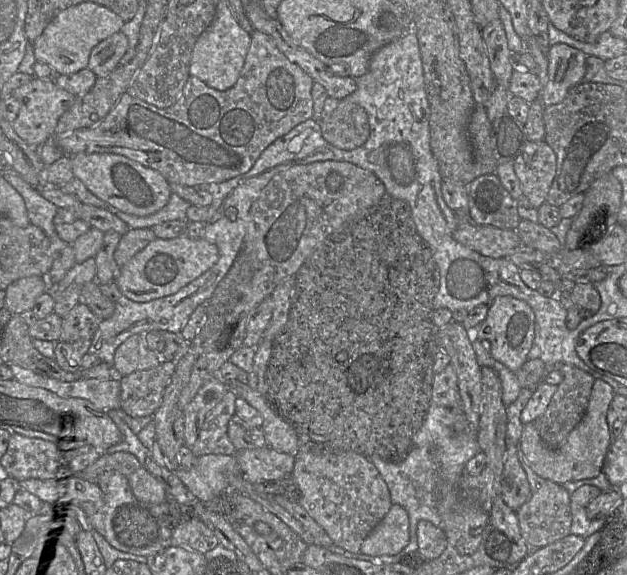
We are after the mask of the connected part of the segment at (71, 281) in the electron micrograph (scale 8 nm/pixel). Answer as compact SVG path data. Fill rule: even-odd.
M89 258L82 263L76 263L65 277L56 285L50 285L50 292L54 299L54 313L64 319L80 302L82 287L89 282L96 282L95 258Z

